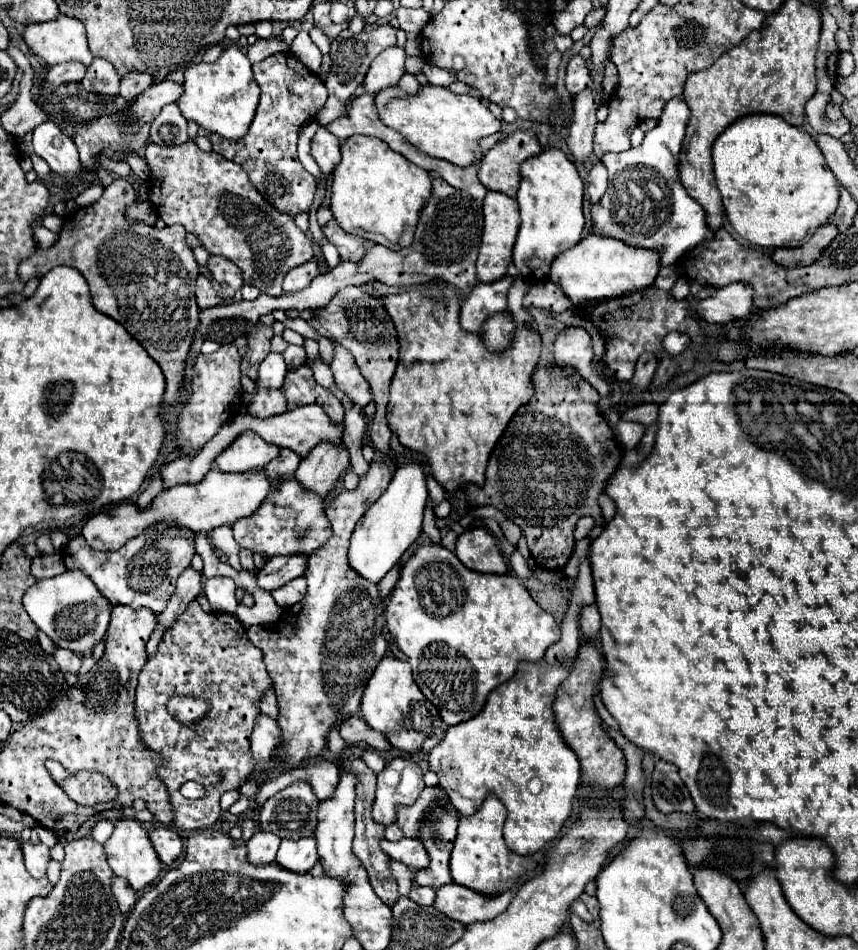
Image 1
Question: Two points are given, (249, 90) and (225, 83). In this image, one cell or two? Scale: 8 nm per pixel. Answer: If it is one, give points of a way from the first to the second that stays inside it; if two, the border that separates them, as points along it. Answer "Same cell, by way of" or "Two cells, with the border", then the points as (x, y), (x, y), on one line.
Same cell, by way of (238, 84)

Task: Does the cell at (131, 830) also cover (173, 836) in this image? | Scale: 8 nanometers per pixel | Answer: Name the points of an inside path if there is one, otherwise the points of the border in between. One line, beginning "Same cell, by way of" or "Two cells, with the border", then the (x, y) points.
Two cells, with the border (149, 827), (148, 832), (151, 843), (165, 867)

